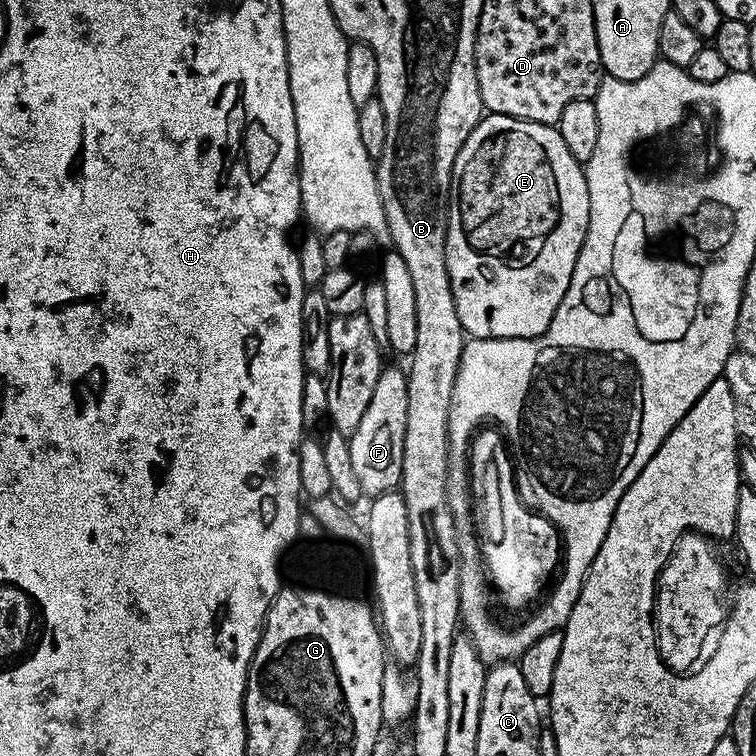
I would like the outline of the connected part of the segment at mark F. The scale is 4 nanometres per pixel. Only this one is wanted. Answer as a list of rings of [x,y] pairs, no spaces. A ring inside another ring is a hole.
[[[403,367],[381,371],[378,386],[374,386],[374,398],[362,414],[362,423],[350,437],[350,459],[360,483],[361,493],[371,498],[393,491],[400,483],[402,474],[402,446],[406,434],[406,386],[408,378]]]

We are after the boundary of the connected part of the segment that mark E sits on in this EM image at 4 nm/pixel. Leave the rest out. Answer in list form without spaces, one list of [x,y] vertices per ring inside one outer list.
[[[485,115],[474,126],[474,130],[466,138],[466,142],[462,146],[462,150],[458,150],[458,158],[454,158],[454,170],[452,171],[452,181],[450,182],[450,190],[448,191],[448,237],[446,238],[446,270],[450,278],[450,290],[454,294],[454,306],[458,310],[458,322],[462,322],[465,333],[469,337],[478,340],[531,340],[533,336],[541,336],[550,326],[550,322],[554,318],[554,314],[558,310],[558,306],[562,302],[562,298],[566,294],[566,290],[570,286],[570,278],[574,274],[574,266],[578,262],[578,254],[584,245],[584,239],[588,233],[588,223],[590,222],[590,194],[586,186],[586,178],[584,177],[584,169],[581,161],[574,158],[574,154],[570,154],[570,150],[566,150],[566,142],[562,142],[562,134],[553,125],[539,124],[538,122],[530,122],[529,120],[519,120],[513,116],[494,116]]]

